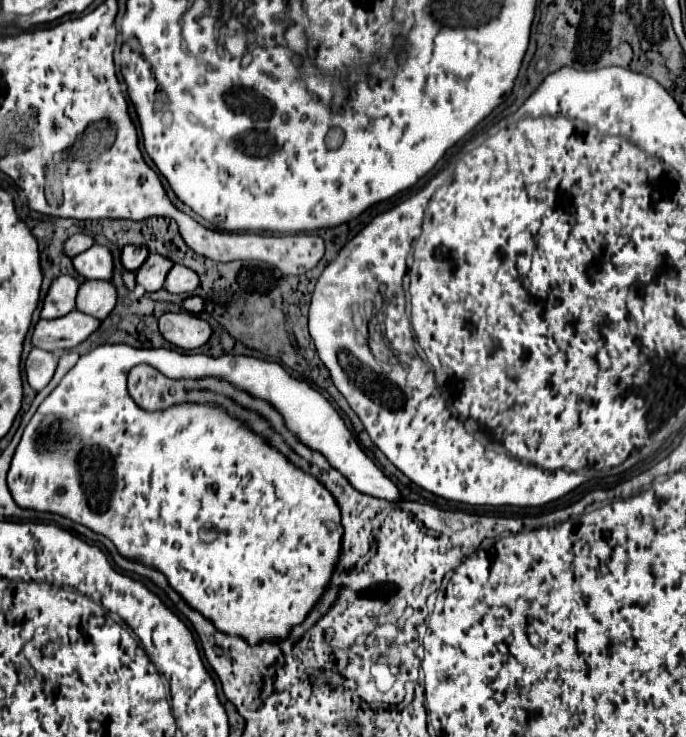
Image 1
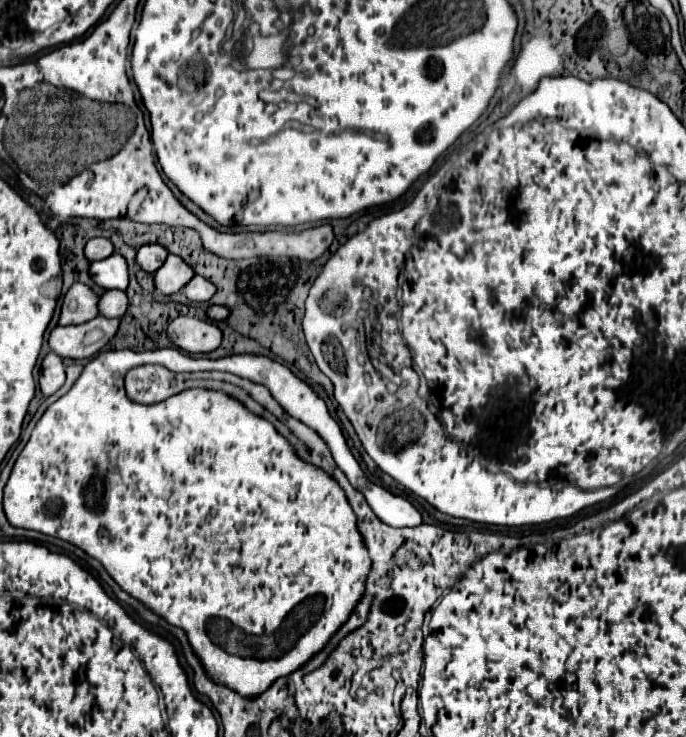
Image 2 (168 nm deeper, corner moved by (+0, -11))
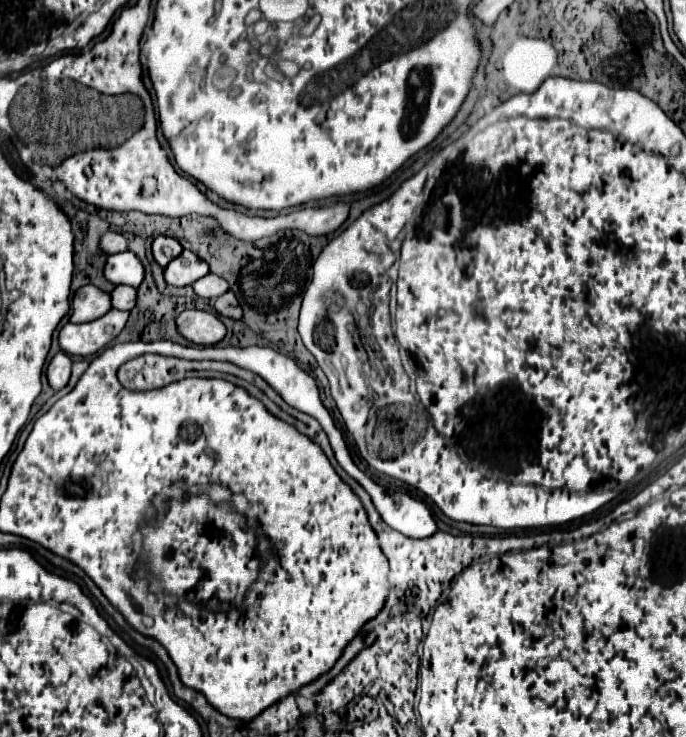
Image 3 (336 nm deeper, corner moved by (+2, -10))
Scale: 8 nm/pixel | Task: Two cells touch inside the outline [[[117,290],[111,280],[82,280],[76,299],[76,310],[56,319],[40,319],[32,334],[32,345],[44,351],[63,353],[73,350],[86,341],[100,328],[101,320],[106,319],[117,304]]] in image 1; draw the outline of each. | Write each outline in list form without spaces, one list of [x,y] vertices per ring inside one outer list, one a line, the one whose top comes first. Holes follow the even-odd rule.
[[[82,280],[76,299],[76,310],[104,320],[117,304],[117,290],[111,280]]]
[[[71,311],[56,319],[40,319],[32,334],[32,345],[44,351],[73,350],[100,328],[101,320],[82,311]]]

